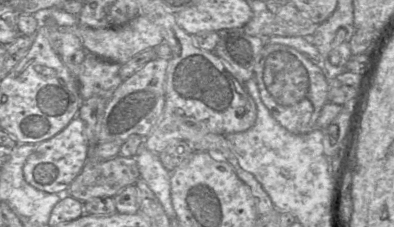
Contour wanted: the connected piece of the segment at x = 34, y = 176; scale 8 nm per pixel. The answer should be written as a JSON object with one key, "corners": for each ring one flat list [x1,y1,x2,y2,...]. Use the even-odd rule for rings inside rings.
{"corners":[[80,112,60,133,36,145,23,168,24,178,31,186,50,194,66,193,70,184,82,172,88,158,89,143,84,122,79,115]]}

